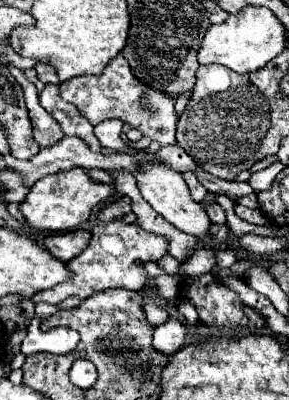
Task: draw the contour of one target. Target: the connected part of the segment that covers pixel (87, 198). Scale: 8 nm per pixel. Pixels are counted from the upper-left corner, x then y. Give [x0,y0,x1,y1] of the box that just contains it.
[20,167,114,233]

